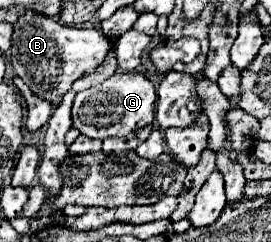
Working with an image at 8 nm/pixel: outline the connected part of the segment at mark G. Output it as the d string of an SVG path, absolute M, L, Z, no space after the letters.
M116 72L100 86L78 92L72 104L72 126L88 136L104 140L108 136L126 136L154 122L156 88L140 72Z

